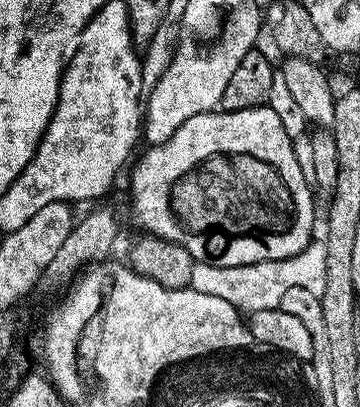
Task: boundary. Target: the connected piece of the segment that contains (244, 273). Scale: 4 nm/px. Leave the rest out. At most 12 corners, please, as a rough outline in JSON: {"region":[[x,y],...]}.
{"region":[[326,248],[238,268],[194,261],[191,289],[253,314],[324,286]]}

